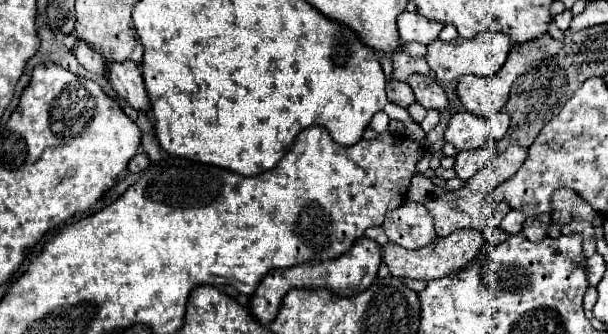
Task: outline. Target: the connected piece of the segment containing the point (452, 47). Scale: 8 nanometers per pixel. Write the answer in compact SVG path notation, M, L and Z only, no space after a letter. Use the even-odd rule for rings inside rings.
M482 31L472 39L462 39L456 37L452 41L432 41L428 45L428 53L426 53L426 61L430 65L430 71L436 75L436 79L440 83L450 83L456 81L460 75L478 75L478 77L490 77L496 71L500 71L500 67L504 65L508 53L510 53L512 41L508 35L502 35L498 31Z

